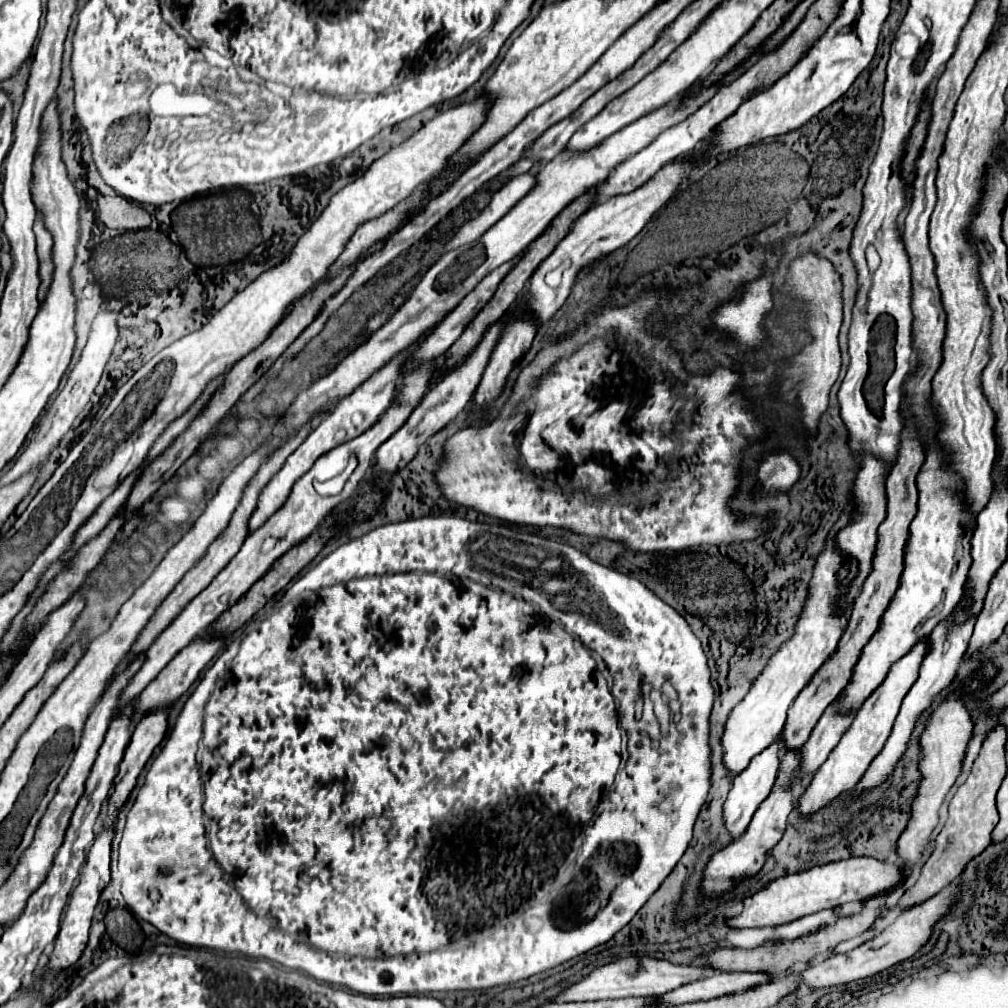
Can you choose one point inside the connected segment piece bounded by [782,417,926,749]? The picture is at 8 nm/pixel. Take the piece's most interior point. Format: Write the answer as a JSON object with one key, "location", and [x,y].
{"location":[830,679]}

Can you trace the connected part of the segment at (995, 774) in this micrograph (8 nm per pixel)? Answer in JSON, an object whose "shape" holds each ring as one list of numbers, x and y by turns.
{"shape":[[994,725,994,729,986,735,980,755,976,757,972,765,972,773,968,779,958,787,954,797,948,803,948,819,942,827,942,831,936,837,936,847,930,855,930,859,924,863,922,873,918,881,904,891,904,895,898,901,900,909,908,909,912,905,918,905,930,897,934,897,938,891,942,891,946,885,956,881,966,865,966,861,974,859,982,849,986,849,992,841,992,831,998,823,998,809,996,809,996,791,1006,775,1006,727]]}

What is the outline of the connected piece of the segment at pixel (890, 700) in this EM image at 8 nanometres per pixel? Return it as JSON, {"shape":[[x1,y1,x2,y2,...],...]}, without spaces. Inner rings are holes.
{"shape":[[928,639,918,641,906,653,906,657,898,659,890,667,890,671,888,671,886,679,882,681,882,685,878,685,878,689,862,703,862,707,858,709,858,717,854,719,854,725,850,725,850,729,846,731,846,737,842,737,842,741,838,743,838,749,834,749,830,753,830,757,822,763,822,767,816,773,816,777,812,779,812,785,800,797,798,803,800,803,802,815,810,815,810,813,818,811,820,807,828,805,834,797,838,797,848,787,852,789,862,779,862,775,866,773,866,769,872,763,872,759,882,751,882,747,884,747,884,743,886,743,886,739,888,739,888,735,892,731,894,719,896,719,896,715,900,711,902,699,918,679,920,663,924,661,926,651,928,651]]}

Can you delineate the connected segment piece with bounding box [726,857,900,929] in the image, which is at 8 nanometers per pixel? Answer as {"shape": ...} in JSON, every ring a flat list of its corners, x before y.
{"shape":[[872,857,840,859,840,861,810,867,806,871,782,875,778,879,768,881,766,887,742,899,742,905,744,905,742,913,736,917,726,917,726,923,728,927,734,927,734,929,778,927,778,925,796,921,800,917,818,913,822,909,834,909,848,901,864,901,866,897,872,897,874,893,882,893,882,889,894,889,898,881,900,881,898,865,894,863,884,863]]}

